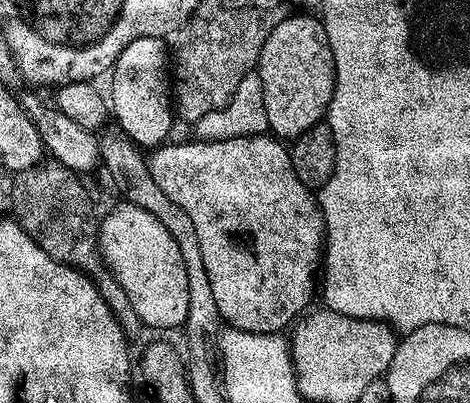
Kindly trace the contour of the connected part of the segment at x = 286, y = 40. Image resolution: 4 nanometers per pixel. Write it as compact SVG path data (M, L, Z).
M288 17L271 26L268 37L265 38L260 48L260 55L256 59L255 72L260 72L258 88L264 96L266 119L268 128L277 138L294 139L306 132L311 125L317 124L325 116L328 100L332 98L332 53L324 40L322 25L319 20L312 17Z

